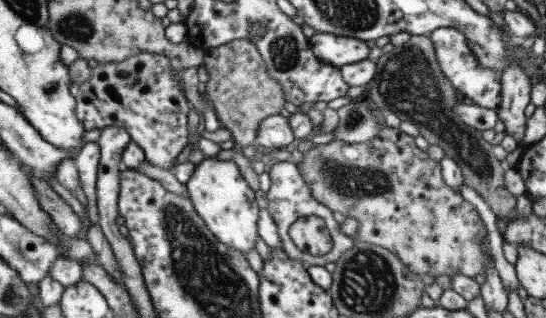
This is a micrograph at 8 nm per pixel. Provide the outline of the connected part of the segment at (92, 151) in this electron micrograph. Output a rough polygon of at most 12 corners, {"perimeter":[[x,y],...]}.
{"perimeter":[[86,142],[72,157],[86,197],[89,225],[98,221],[95,179],[96,142]]}

